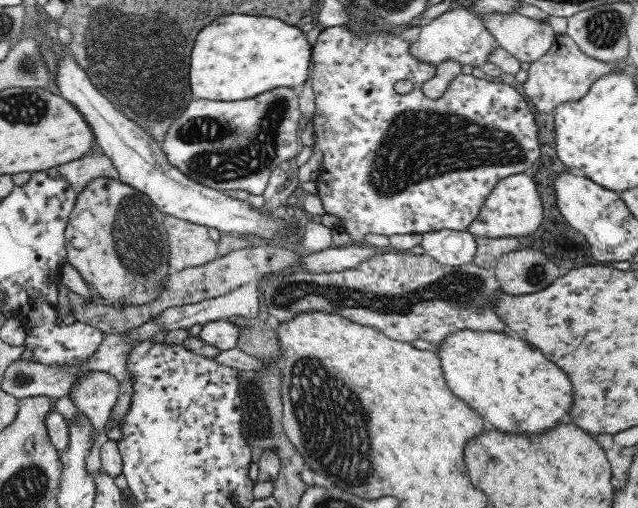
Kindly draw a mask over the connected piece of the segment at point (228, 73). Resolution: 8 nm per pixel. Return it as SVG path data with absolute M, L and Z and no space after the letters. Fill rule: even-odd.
M222 16L196 38L190 62L192 92L206 100L246 100L278 86L296 88L309 78L311 50L306 32L297 25L266 16Z

